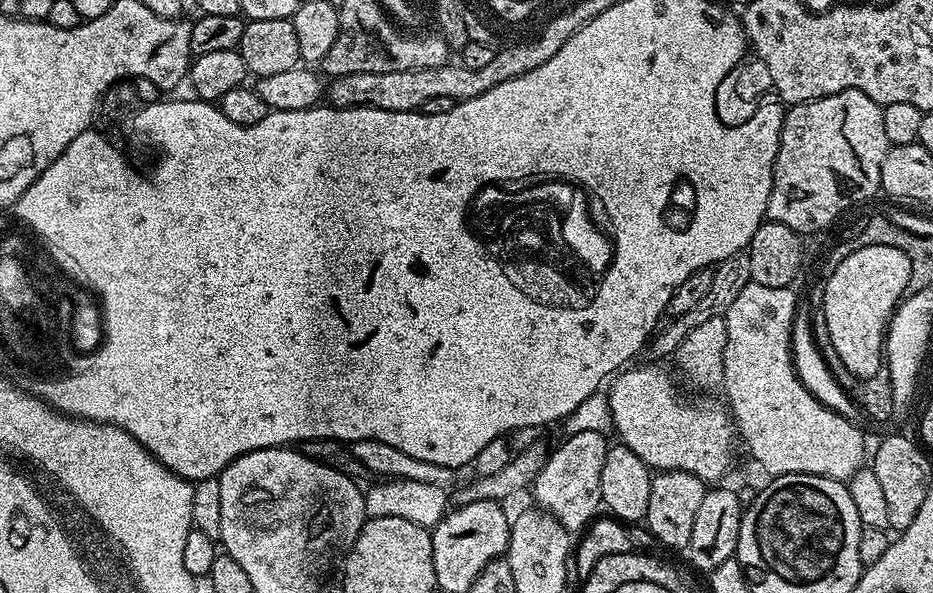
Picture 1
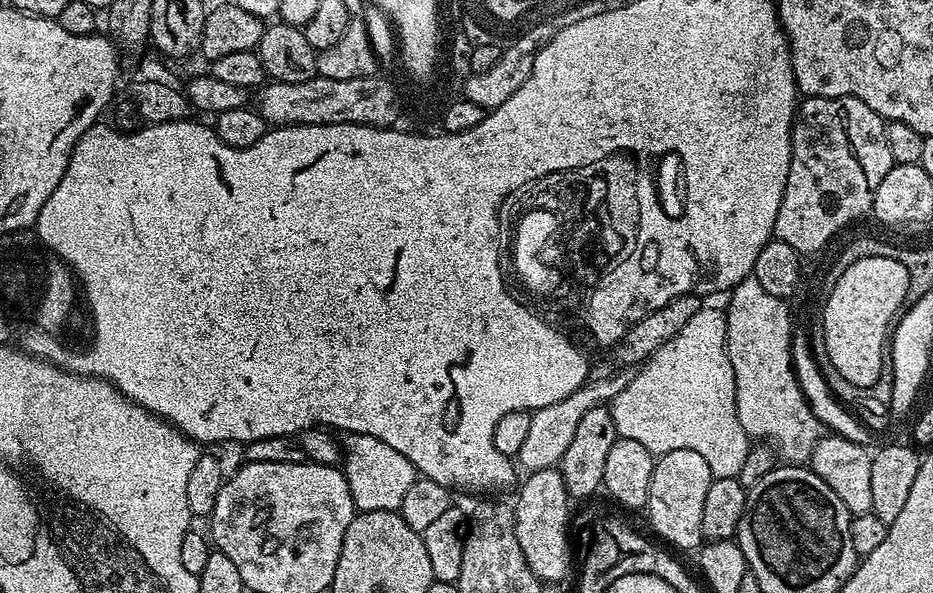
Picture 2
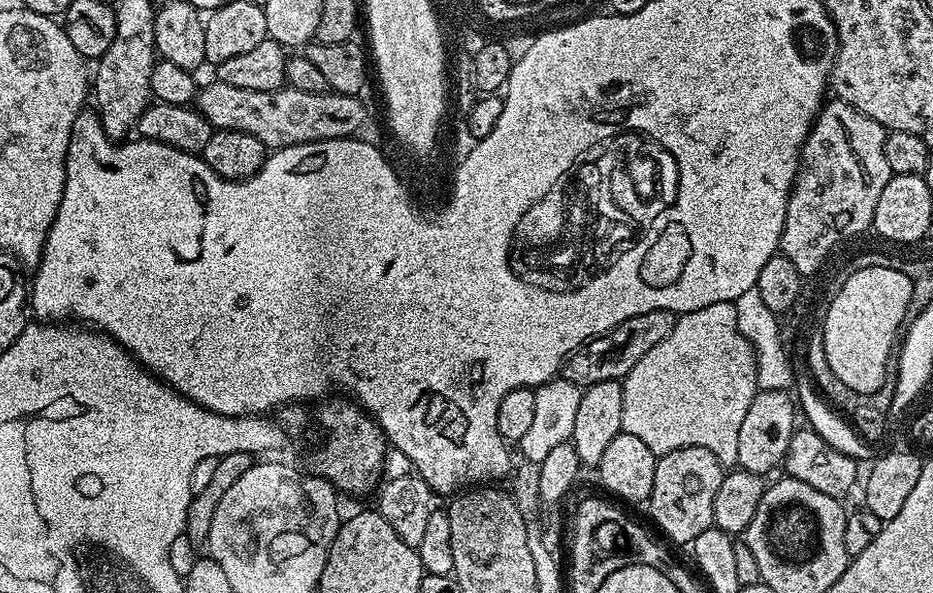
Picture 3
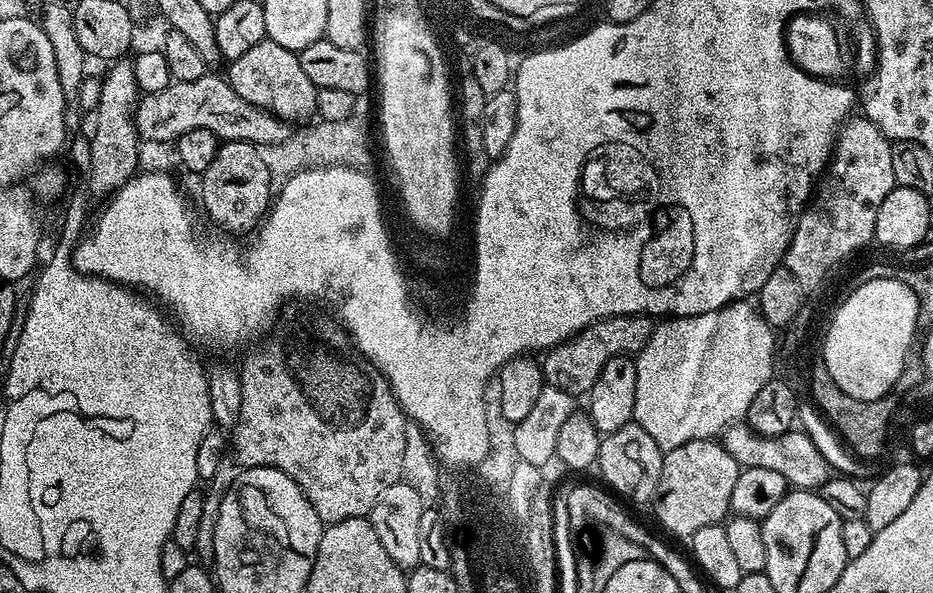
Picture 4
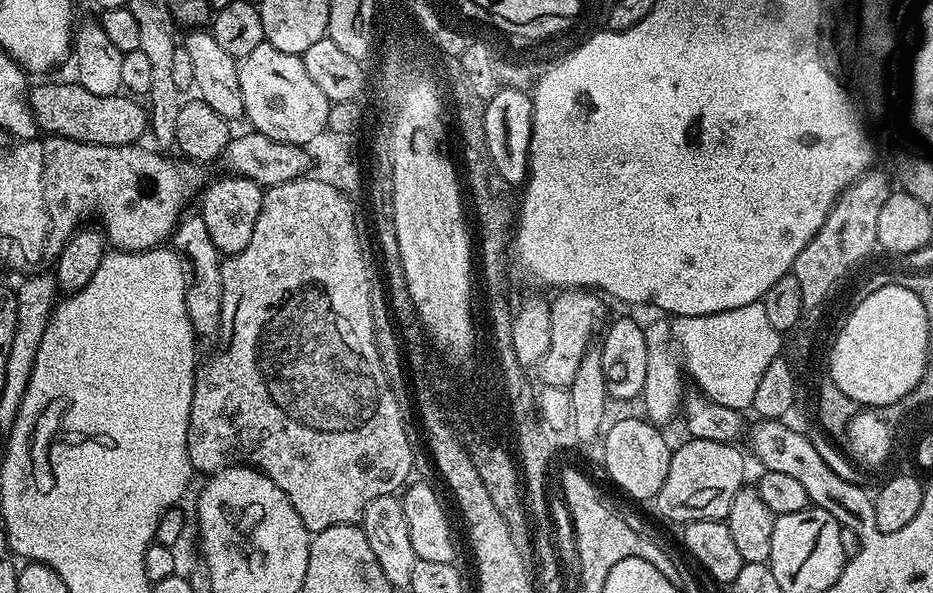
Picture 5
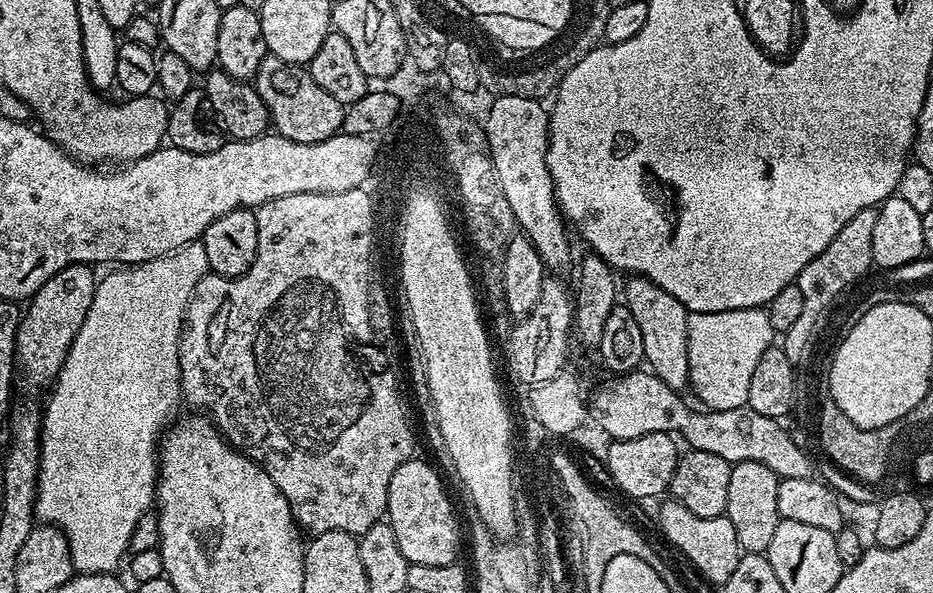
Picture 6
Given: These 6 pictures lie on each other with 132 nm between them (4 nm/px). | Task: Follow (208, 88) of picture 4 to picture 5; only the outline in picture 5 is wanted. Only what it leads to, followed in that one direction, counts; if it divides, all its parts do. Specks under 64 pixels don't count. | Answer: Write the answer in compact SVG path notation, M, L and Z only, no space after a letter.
M77 82L71 84L40 84L29 91L28 104L32 107L32 113L37 125L44 128L52 136L61 136L64 140L77 140L83 144L97 144L98 146L122 146L123 144L135 144L141 138L140 135L147 133L150 128L149 113L145 105L139 99L128 94L117 94L103 97L97 94L90 94L82 85Z

